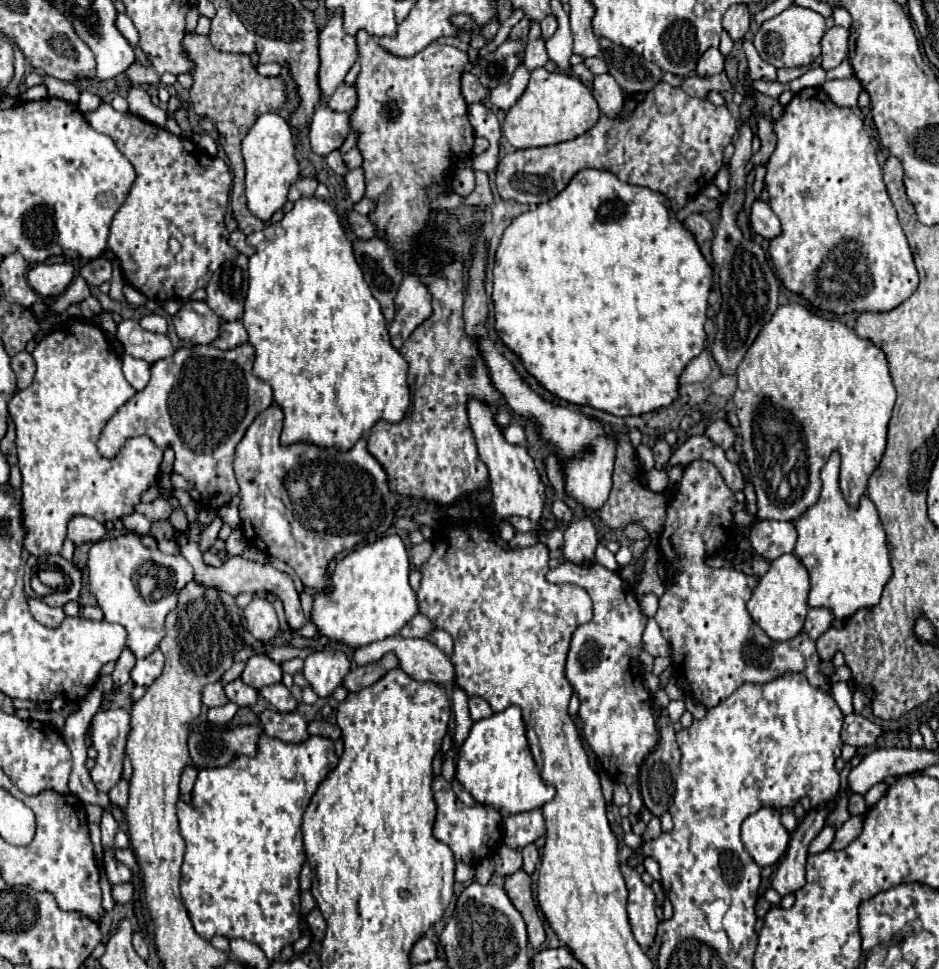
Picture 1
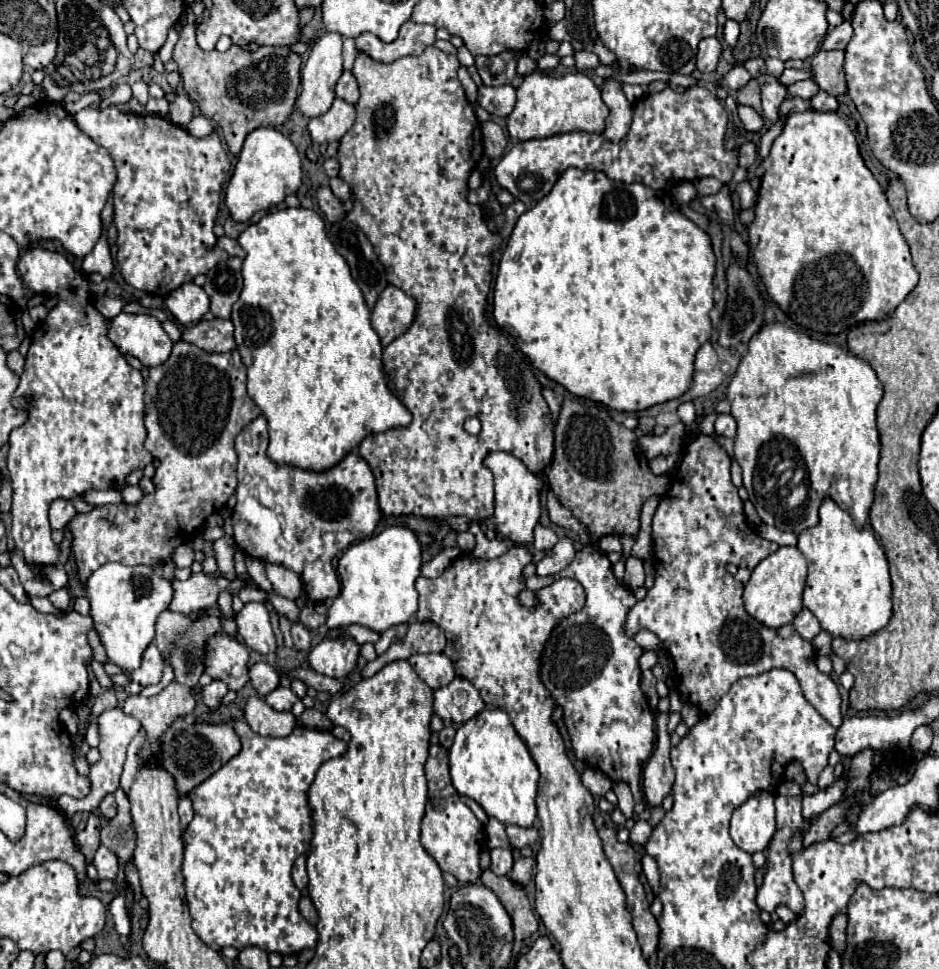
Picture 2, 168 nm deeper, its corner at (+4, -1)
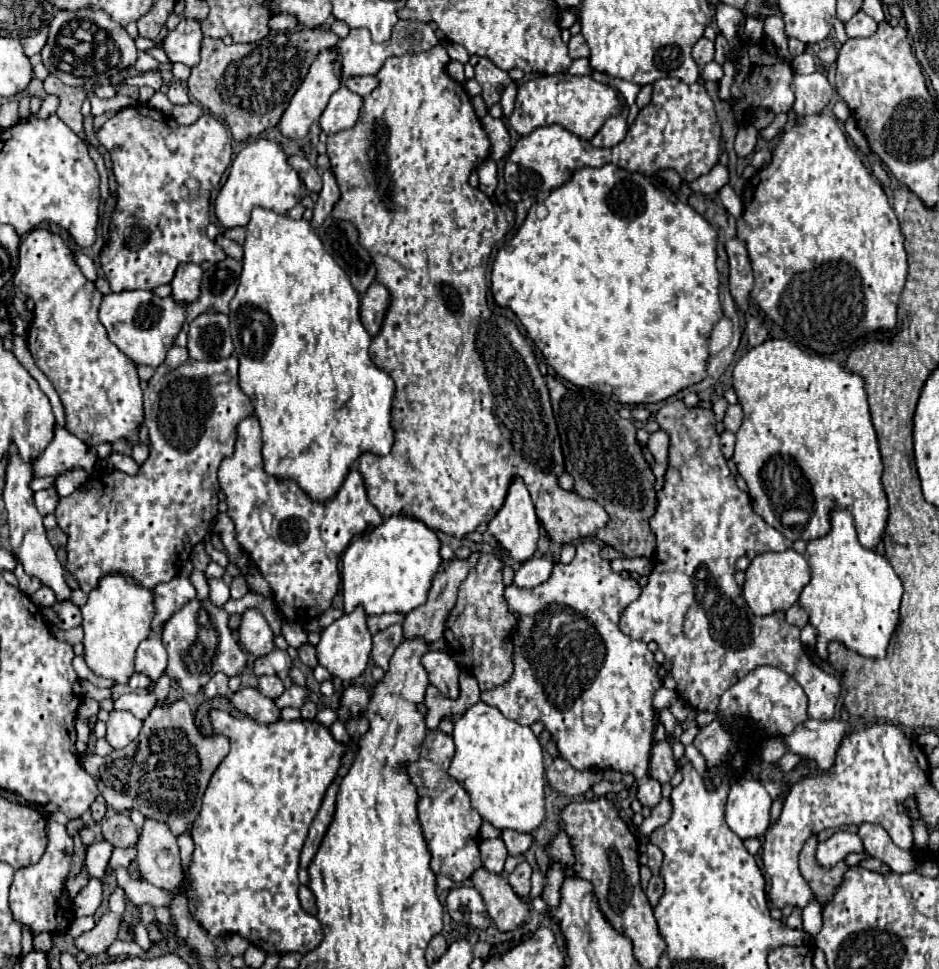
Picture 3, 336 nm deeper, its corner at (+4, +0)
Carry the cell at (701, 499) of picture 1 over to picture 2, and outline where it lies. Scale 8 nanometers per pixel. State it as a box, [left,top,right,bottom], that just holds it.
[625,435,841,727]

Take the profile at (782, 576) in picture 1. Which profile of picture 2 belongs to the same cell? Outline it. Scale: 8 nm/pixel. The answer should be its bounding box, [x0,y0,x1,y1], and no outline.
[743,547,807,629]

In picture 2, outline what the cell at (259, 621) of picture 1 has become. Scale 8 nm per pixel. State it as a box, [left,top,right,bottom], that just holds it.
[237,603,275,653]

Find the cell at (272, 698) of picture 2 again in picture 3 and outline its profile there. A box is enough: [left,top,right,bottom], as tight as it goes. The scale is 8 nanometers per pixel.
[275,684,307,708]

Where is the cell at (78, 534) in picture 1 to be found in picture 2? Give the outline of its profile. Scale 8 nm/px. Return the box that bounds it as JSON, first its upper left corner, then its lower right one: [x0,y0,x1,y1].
[49,499,75,531]

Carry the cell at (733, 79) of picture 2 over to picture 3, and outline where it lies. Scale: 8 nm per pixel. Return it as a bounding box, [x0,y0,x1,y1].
[701,62,723,82]

